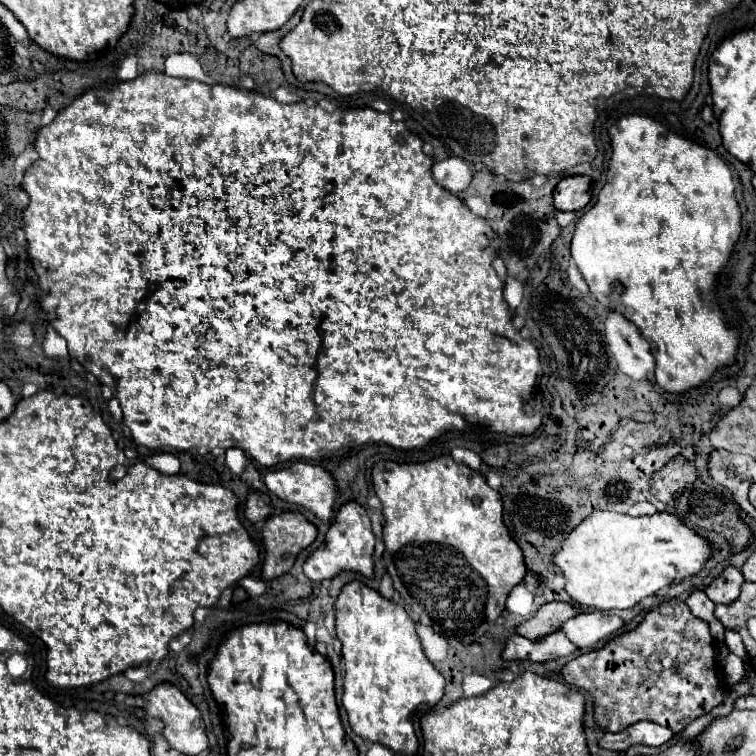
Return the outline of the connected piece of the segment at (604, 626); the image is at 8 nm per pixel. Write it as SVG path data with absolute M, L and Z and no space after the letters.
M582 612L562 624L562 632L576 648L592 648L618 632L624 622L612 612Z

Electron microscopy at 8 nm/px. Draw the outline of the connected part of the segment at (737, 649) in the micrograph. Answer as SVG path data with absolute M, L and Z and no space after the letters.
M726 629L724 642L729 649L729 651L738 657L742 658L744 661L749 659L749 656L744 648L741 636L734 630Z

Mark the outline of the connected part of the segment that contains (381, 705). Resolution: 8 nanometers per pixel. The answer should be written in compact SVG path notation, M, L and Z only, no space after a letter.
M358 580L342 588L334 612L346 670L342 704L352 730L394 752L414 754L418 740L410 714L418 706L434 706L444 694L444 678L426 658L414 620L402 604L394 604Z

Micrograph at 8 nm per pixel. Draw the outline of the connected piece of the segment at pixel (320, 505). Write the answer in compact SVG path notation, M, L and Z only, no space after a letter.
M298 460L298 462L294 462L292 466L288 466L284 470L268 472L264 476L264 484L268 486L270 492L274 492L284 502L300 504L302 508L314 512L318 518L332 520L332 504L334 504L334 498L336 498L336 484L334 484L332 476L322 466L314 466L310 462Z

